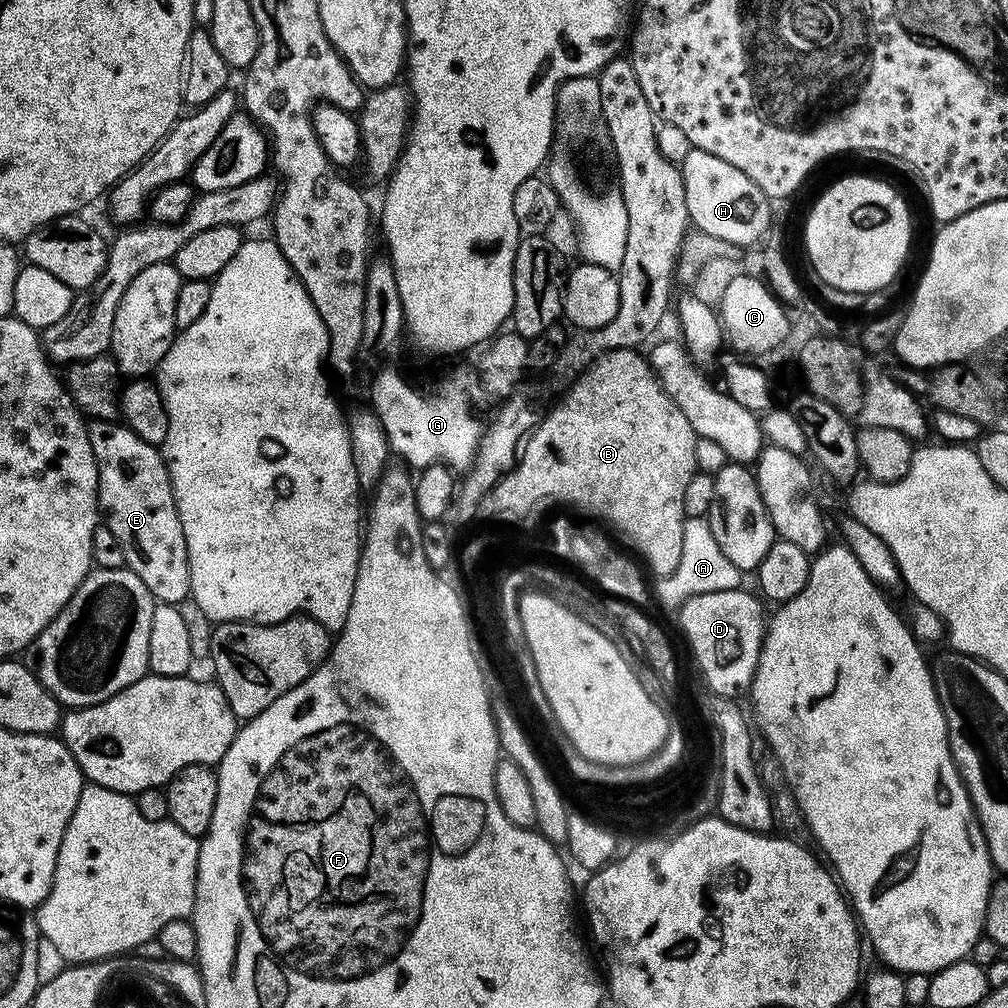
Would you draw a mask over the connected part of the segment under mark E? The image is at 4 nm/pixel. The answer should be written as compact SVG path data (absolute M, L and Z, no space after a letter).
M93 419L88 426L90 434L90 442L94 450L94 458L98 466L98 494L100 495L100 506L103 515L106 517L106 523L122 544L125 550L125 565L134 574L138 574L138 578L142 578L142 582L146 582L146 590L150 590L152 599L161 604L183 605L183 600L189 599L192 587L190 586L190 574L188 573L188 551L186 550L186 534L182 530L182 518L178 514L178 506L174 498L174 490L172 489L172 479L168 473L168 462L165 453L159 447L142 439L137 432L129 427L127 423L117 422L116 420L98 420Z

